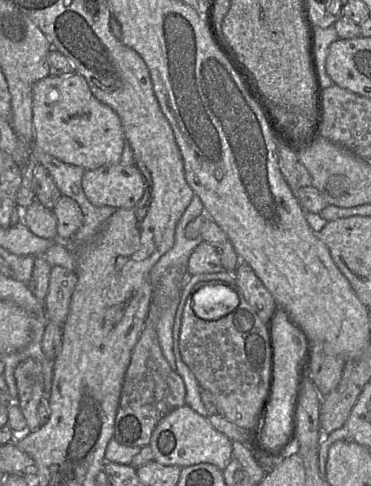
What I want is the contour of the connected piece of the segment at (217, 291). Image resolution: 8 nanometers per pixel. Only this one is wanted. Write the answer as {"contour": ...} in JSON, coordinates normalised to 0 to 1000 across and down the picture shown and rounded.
{"contour":[[[558,584],[518,607],[518,636],[547,658],[588,658],[628,642],[644,628],[636,593],[604,584]]]}

